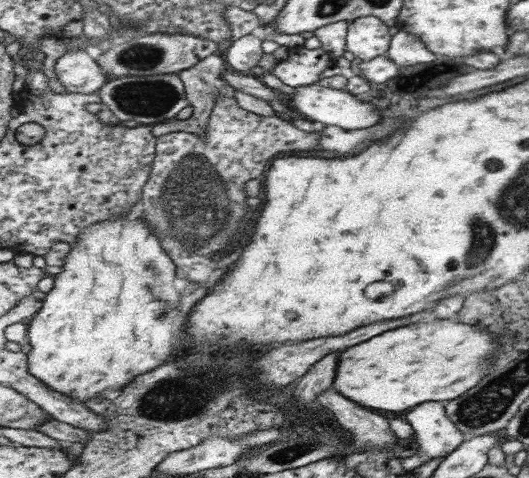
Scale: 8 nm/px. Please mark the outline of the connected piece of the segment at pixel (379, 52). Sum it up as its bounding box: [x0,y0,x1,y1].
[347,16,392,61]

